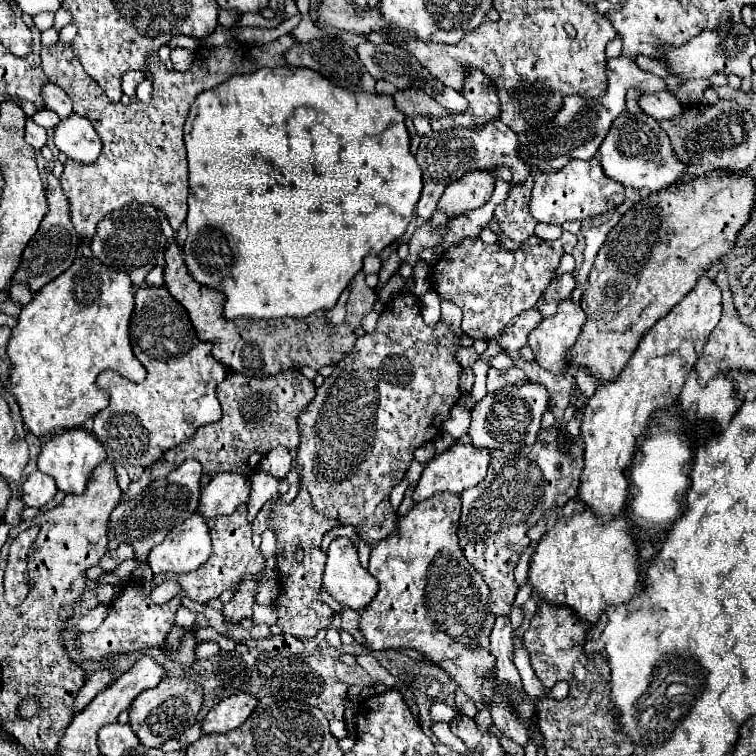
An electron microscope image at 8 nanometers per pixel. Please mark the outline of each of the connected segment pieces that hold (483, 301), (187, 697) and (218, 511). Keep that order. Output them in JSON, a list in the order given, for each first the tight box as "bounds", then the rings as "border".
[{"bounds":[430,231,576,341],"border":[[[564,231],[556,241],[542,241],[536,247],[510,251],[502,245],[486,245],[480,239],[464,239],[442,253],[430,269],[434,291],[462,309],[462,331],[472,339],[490,341],[504,331],[512,317],[534,309],[542,291],[548,287],[564,253],[576,247],[576,235]]]},{"bounds":[130,679,202,747],"border":[[[162,679],[154,689],[142,691],[130,705],[130,725],[144,747],[162,747],[170,739],[180,739],[182,733],[196,723],[202,709],[202,689],[190,679]]]},{"bounds":[198,473,250,519],"border":[[[216,473],[200,491],[198,513],[204,519],[230,515],[238,505],[246,503],[250,495],[250,479],[236,473]]]}]

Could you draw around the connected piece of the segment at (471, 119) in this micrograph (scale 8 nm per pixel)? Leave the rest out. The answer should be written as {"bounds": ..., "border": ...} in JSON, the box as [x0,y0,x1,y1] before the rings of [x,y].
{"bounds":[430,69,500,131],"border":[[[468,69],[462,95],[468,101],[468,109],[464,113],[448,111],[448,115],[444,117],[430,117],[430,125],[434,131],[446,129],[446,127],[458,127],[458,125],[478,127],[500,113],[496,89],[492,89],[492,81],[488,81],[488,75],[480,73],[480,69]]]}

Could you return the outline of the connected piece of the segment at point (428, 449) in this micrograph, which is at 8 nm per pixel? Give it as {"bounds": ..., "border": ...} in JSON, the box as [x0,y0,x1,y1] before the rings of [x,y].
{"bounds":[414,443,436,463],"border":[[[426,443],[426,445],[422,445],[422,447],[418,447],[418,449],[414,451],[414,461],[418,461],[418,463],[428,463],[434,455],[436,455],[434,445],[432,445],[432,443]]]}

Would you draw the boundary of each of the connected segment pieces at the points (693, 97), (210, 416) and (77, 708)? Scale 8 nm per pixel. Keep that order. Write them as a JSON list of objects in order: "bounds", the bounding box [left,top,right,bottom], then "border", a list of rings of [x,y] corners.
[{"bounds":[664,73,728,105],"border":[[[722,73],[713,75],[708,79],[691,79],[687,81],[668,75],[664,78],[664,81],[667,89],[685,105],[699,104],[704,91],[711,85],[724,86],[728,84],[727,76]]]},{"bounds":[92,285,228,467],"border":[[[164,285],[140,287],[136,291],[130,339],[148,377],[144,383],[136,385],[128,381],[122,383],[124,379],[114,377],[114,373],[102,373],[96,383],[110,393],[110,405],[94,417],[92,431],[98,441],[130,465],[150,467],[158,463],[166,449],[192,437],[198,427],[222,419],[216,387],[226,377],[228,369],[212,357],[212,345],[196,337],[186,309],[174,301]]]},{"bounds":[72,669,112,715],"border":[[[100,669],[92,677],[88,677],[84,687],[80,689],[80,695],[76,695],[76,701],[72,705],[72,715],[80,713],[102,689],[108,687],[110,681],[112,681],[112,671],[110,669]]]}]

